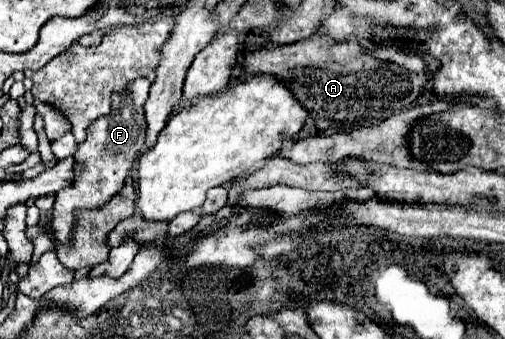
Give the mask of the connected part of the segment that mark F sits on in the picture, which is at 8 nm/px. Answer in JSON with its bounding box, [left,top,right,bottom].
[52,77,150,243]

